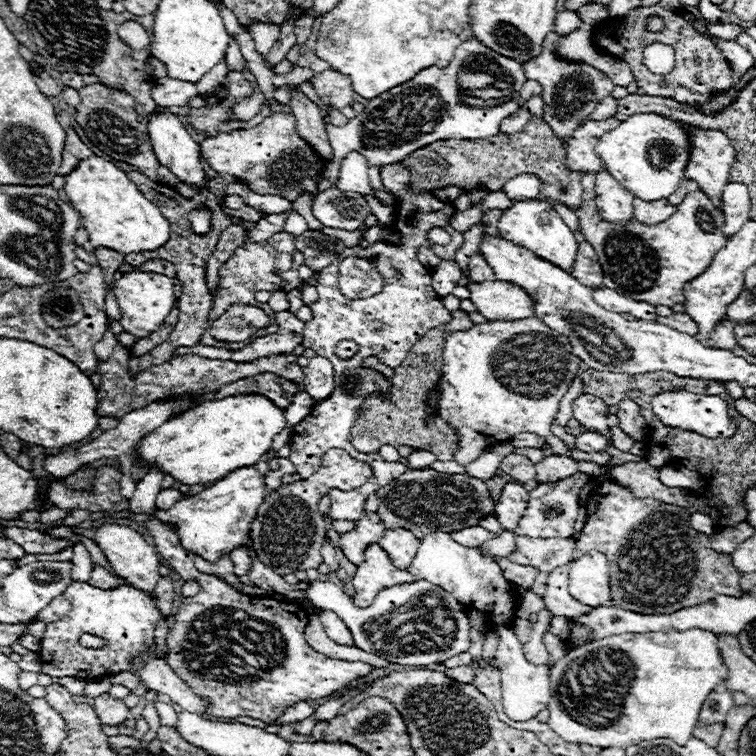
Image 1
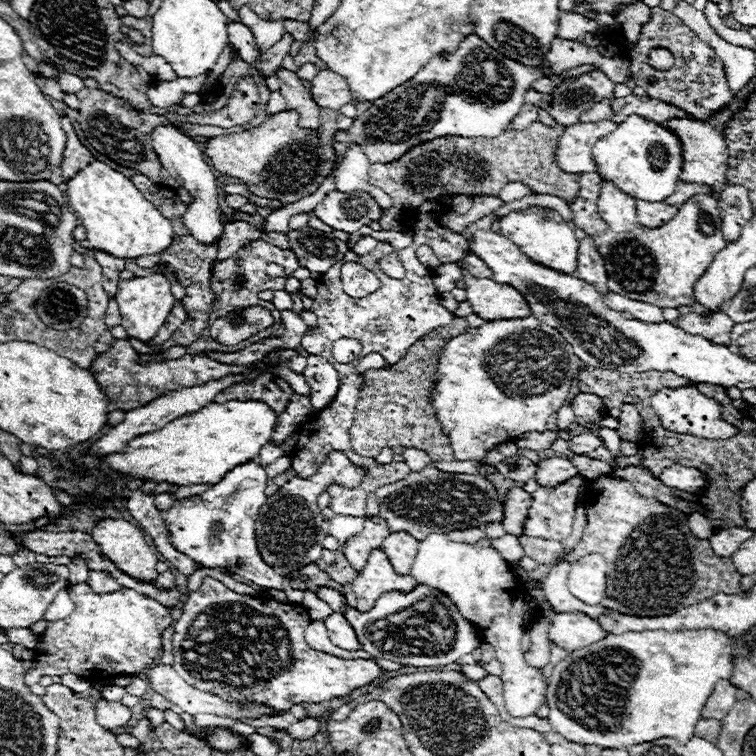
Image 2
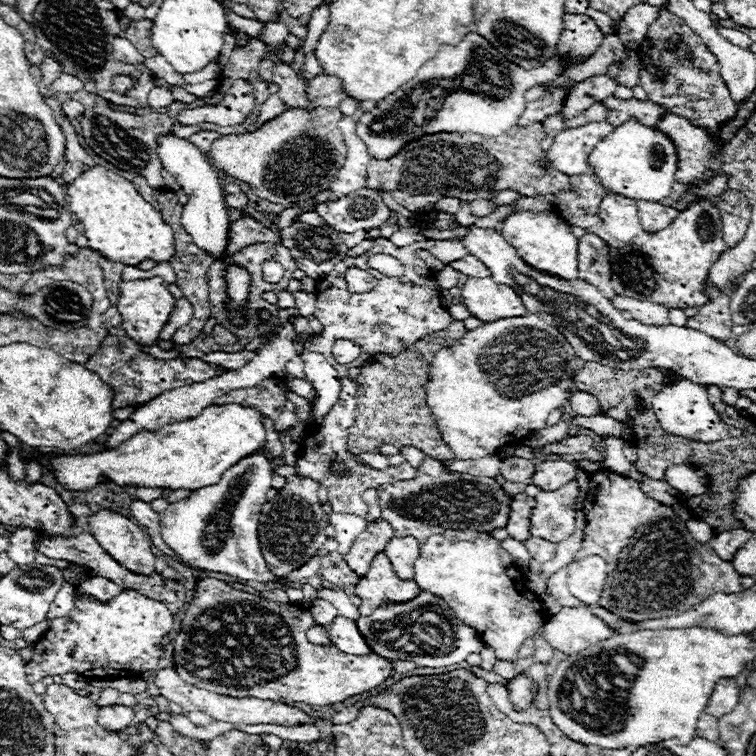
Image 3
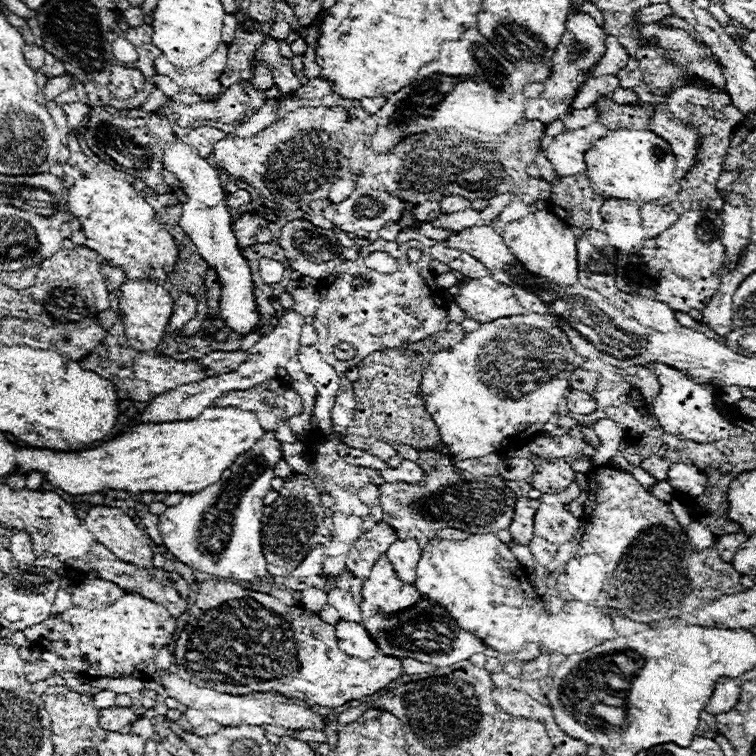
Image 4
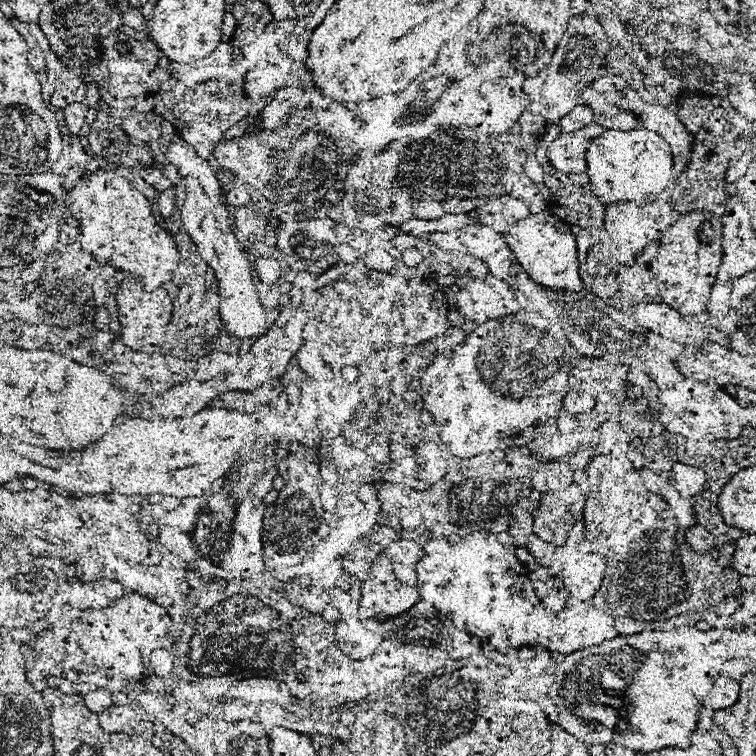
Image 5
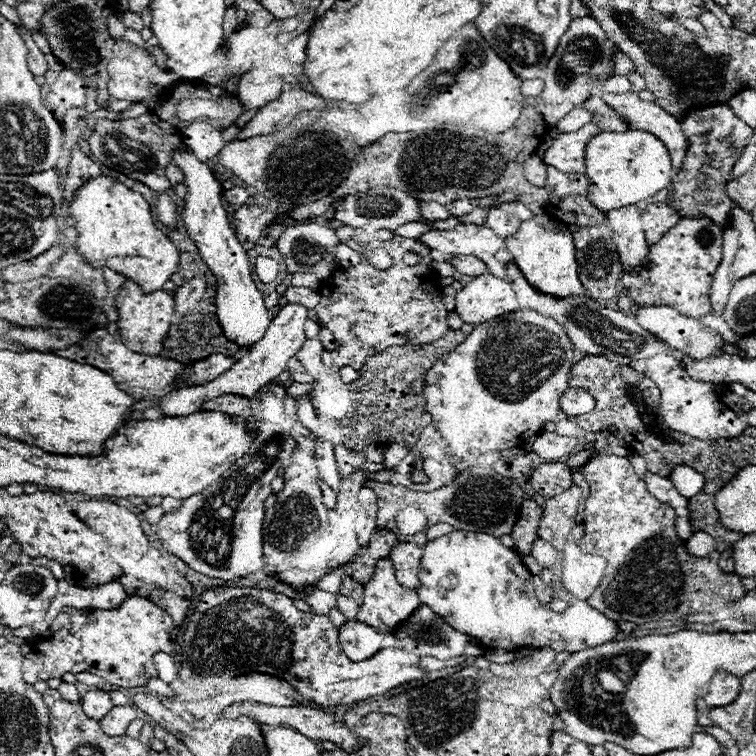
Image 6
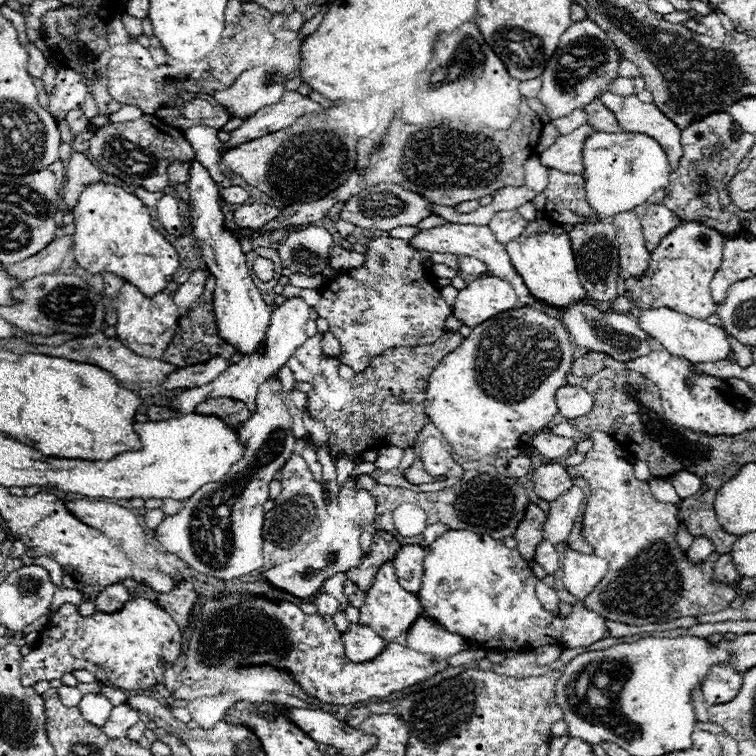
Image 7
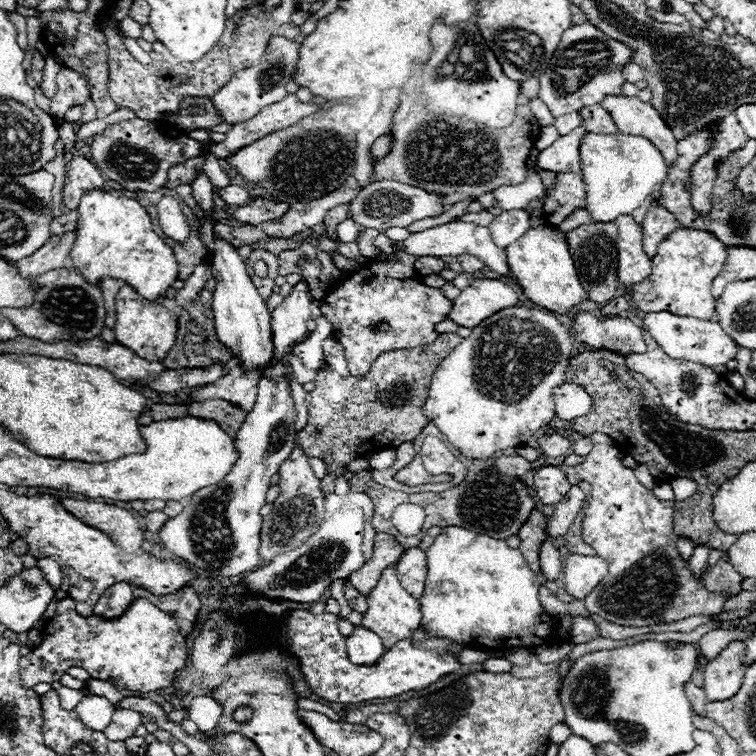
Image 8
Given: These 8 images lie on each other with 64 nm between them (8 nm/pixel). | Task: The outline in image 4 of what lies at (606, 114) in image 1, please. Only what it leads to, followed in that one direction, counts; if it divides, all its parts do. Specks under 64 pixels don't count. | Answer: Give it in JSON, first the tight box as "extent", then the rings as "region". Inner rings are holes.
{"extent":[562,106,598,130],"region":[[[594,106],[590,108],[584,108],[584,110],[574,110],[574,112],[568,112],[562,116],[562,122],[566,126],[566,130],[574,130],[574,128],[580,128],[580,126],[588,126],[592,122],[598,120],[598,110]]]}

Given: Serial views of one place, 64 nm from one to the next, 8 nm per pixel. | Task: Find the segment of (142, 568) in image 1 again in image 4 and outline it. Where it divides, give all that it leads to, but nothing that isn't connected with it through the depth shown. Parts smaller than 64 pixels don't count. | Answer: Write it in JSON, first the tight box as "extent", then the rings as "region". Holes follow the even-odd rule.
{"extent":[84,508,154,568],"region":[[[90,508],[84,524],[94,534],[94,538],[118,560],[134,564],[138,568],[152,568],[154,552],[150,546],[150,538],[120,508]]]}

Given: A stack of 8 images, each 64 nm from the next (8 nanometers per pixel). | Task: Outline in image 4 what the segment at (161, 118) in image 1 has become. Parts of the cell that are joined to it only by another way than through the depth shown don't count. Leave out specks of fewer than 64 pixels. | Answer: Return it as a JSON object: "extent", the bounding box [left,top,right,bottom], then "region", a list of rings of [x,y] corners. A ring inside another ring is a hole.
{"extent":[164,140,258,334],"region":[[[176,140],[168,152],[164,152],[164,168],[184,184],[182,190],[188,196],[188,200],[182,204],[182,216],[180,216],[180,226],[182,230],[192,238],[196,248],[200,250],[200,256],[216,268],[218,278],[224,286],[222,290],[222,300],[220,300],[220,310],[222,318],[228,328],[236,330],[238,334],[250,334],[252,328],[258,324],[258,310],[254,304],[254,282],[252,282],[252,272],[248,262],[240,256],[236,238],[232,234],[232,218],[226,208],[226,192],[220,184],[216,168],[202,158],[192,146]]]}

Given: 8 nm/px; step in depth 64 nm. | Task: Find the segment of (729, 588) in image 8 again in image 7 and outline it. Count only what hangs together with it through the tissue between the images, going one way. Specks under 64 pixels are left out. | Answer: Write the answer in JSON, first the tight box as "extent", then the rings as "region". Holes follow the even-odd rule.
{"extent":[716,554,738,582],"region":[[[722,554],[716,562],[716,580],[718,582],[738,582],[738,574],[734,570],[734,562],[730,554]]]}

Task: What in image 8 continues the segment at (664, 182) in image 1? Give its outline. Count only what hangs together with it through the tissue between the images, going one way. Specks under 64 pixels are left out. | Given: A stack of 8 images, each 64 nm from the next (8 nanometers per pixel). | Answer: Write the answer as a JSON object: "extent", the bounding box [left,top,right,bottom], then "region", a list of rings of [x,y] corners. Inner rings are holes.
{"extent":[580,132,668,222],"region":[[[588,132],[580,144],[580,160],[582,160],[582,178],[586,190],[586,210],[590,212],[594,222],[610,222],[620,214],[632,214],[644,200],[666,182],[668,164],[660,150],[644,136],[632,134],[592,134]]]}

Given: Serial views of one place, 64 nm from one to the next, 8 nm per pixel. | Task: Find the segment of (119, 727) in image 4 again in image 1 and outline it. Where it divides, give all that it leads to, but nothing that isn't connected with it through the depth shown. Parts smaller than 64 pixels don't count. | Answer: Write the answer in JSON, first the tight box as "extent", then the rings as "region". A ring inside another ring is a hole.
{"extent":[94,694,128,726],"region":[[[100,694],[94,700],[94,712],[102,720],[102,724],[110,724],[110,726],[118,726],[128,716],[128,708],[124,706],[124,702],[112,698],[110,694]]]}

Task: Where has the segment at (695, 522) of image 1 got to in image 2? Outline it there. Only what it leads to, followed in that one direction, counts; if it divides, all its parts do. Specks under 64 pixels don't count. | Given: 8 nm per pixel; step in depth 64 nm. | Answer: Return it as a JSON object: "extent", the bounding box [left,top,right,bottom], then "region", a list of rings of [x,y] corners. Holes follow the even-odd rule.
{"extent":[688,512,714,538],"region":[[[694,512],[688,516],[688,526],[692,530],[692,534],[696,534],[698,538],[710,538],[714,534],[714,528],[712,528],[712,522],[710,518]]]}

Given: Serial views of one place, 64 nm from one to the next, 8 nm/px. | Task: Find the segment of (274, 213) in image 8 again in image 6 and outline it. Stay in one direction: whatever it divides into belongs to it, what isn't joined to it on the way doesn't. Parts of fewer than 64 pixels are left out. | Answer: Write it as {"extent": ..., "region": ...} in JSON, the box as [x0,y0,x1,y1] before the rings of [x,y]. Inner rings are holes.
{"extent":[232,206,274,250],"region":[[[240,206],[234,216],[232,216],[232,224],[236,230],[236,236],[240,240],[240,244],[244,246],[244,250],[250,250],[256,246],[258,238],[262,236],[264,226],[268,226],[274,220],[274,212],[272,210],[264,210],[262,206]]]}

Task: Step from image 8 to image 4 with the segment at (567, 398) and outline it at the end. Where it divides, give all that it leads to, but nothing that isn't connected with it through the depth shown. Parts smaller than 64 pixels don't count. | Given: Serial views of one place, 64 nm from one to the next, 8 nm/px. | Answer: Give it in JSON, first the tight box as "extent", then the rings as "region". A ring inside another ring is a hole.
{"extent":[568,391,596,414],"region":[[[572,391],[568,397],[568,406],[573,413],[591,414],[596,409],[596,402],[588,394]],[[584,404],[586,404],[586,408],[584,408]]]}

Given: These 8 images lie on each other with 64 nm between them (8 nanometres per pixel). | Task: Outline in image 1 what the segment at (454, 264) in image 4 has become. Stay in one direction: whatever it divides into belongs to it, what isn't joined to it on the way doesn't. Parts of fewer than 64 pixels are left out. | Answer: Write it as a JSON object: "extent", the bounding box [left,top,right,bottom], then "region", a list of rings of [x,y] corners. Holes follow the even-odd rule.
{"extent":[468,254,496,282],"region":[[[474,254],[468,264],[468,278],[470,282],[486,282],[486,280],[494,280],[496,276],[484,258],[480,254]]]}

